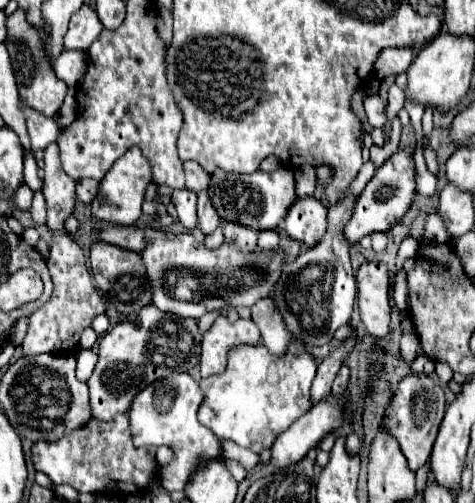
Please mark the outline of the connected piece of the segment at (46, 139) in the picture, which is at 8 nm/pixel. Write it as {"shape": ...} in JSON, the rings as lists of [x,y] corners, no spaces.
{"shape":[[[22,106],[24,108],[24,114],[26,114],[26,122],[28,122],[28,134],[30,134],[30,140],[32,140],[32,148],[34,152],[42,152],[46,150],[48,144],[52,144],[58,134],[60,134],[60,128],[56,126],[56,122],[52,118],[44,118],[42,114],[34,114],[28,106]]]}

